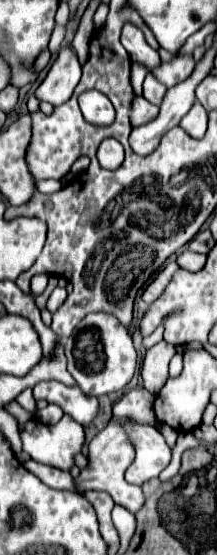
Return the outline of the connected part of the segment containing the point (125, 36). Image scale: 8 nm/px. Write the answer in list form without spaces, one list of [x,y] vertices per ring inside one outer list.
[[[127,23],[127,25],[123,27],[121,43],[123,43],[123,47],[127,49],[127,53],[129,53],[129,57],[131,57],[133,63],[139,63],[139,65],[147,67],[149,71],[153,71],[153,69],[161,63],[159,53],[147,45],[141,29],[137,29],[135,25]]]

